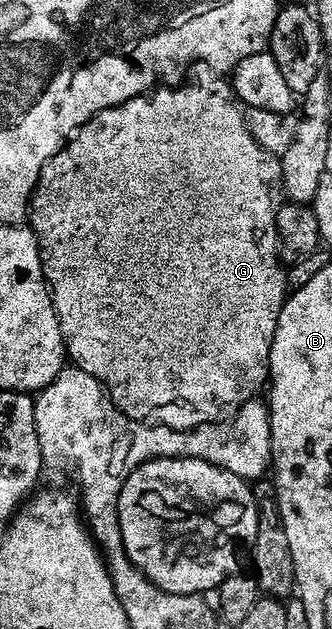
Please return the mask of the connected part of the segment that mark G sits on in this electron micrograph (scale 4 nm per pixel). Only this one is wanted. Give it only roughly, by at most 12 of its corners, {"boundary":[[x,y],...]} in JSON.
{"boundary":[[224,78],[94,112],[27,223],[132,420],[268,378],[280,162]]}

